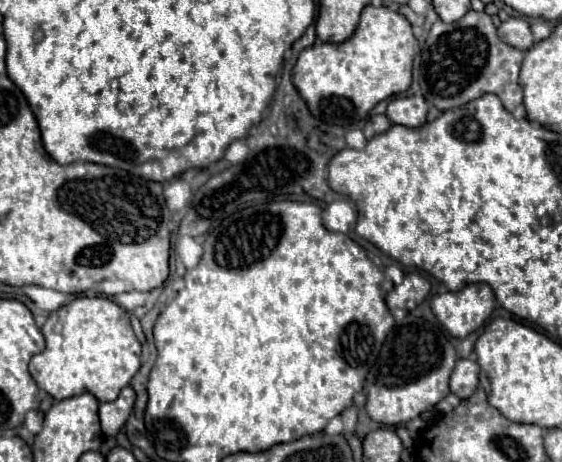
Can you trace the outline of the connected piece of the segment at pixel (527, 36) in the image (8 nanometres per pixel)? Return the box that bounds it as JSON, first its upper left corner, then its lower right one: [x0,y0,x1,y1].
[499,18,535,50]

